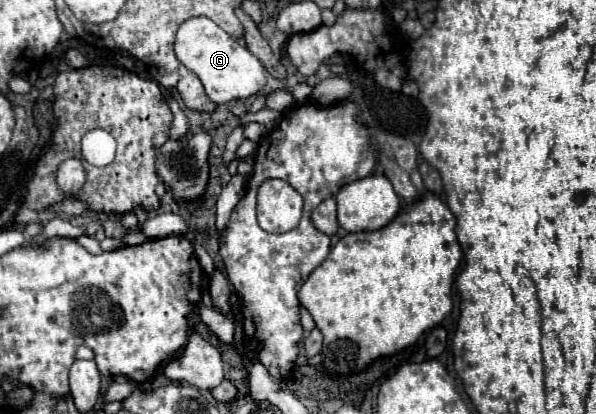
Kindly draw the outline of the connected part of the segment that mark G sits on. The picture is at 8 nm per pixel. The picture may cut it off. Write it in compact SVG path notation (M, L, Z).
M206 16L188 18L178 28L174 52L178 60L202 80L208 98L216 104L254 96L266 84L266 70L260 60L252 52L248 52L240 40L228 36L218 24L214 24Z

